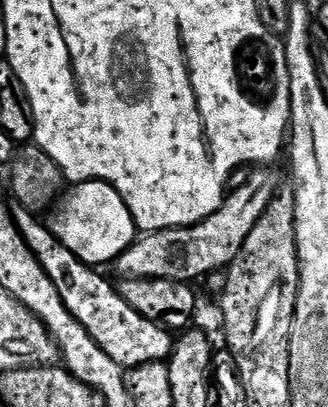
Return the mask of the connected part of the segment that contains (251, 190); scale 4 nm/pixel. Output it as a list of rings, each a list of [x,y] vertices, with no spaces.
[[[272,166],[257,167],[253,171],[256,173],[241,188],[233,187],[225,195],[223,206],[202,222],[141,235],[114,262],[117,277],[131,277],[133,280],[154,278],[173,280],[176,284],[192,284],[219,268],[220,271],[227,269],[234,258],[238,258],[246,238],[250,238],[250,230],[258,226],[258,218],[262,218],[281,187],[280,176],[274,169]]]

